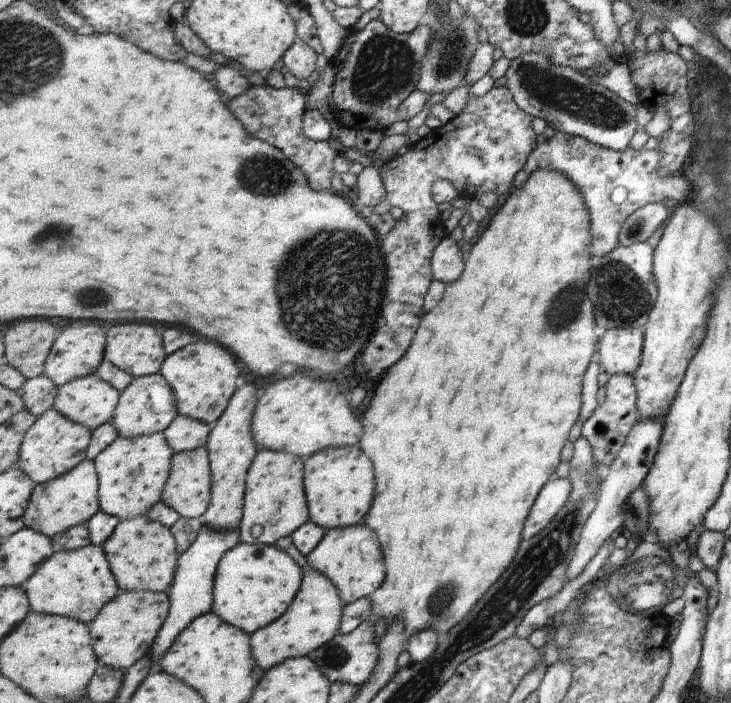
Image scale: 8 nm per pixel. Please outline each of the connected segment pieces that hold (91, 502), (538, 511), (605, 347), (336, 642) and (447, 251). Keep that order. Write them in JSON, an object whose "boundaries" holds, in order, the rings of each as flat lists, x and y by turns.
{"boundaries":[[[87,458,63,476,58,476,45,484,36,485,30,505,27,506,23,516,26,526,52,538,76,526,85,525,102,510,98,478,95,461]],[[554,477,551,479,551,482,539,494,539,498,535,501,535,506,527,518,527,526,523,532,525,540,531,540,555,520,557,514,569,502,571,490,573,490,573,484,568,478]],[[608,329,599,339,598,354,594,359,610,375,634,375,642,365,644,329]],[[365,621,359,628,356,628,351,634,337,634,337,636,326,645,314,650,308,654,319,664,323,670,323,674,331,680,331,682,347,682,347,684,355,684,362,687,374,673,375,666,378,665,380,654,380,641,375,641,375,628,373,621]],[[447,235,435,249,432,258,434,280,445,282,447,285,457,282,466,269,466,262,463,262,464,254,457,247,457,242]]]}

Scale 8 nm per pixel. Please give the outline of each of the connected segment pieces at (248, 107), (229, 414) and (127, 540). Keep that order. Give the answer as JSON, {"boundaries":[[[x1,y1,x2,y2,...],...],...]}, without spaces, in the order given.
{"boundaries":[[[267,84,253,86,237,98,226,98,227,106,234,111,253,138,270,142,282,150,307,175,307,182,310,182,313,190,329,191,332,189,336,173,335,158,339,152,335,152,327,141,317,142,307,138,303,128,303,116,308,111,307,100,307,92,302,89,287,87,279,90]],[[244,384,231,397,230,405,227,407,226,412,223,413,223,416,212,425,206,447,210,451,214,484,210,509,207,511,207,514,202,516,202,519,204,520,204,524,213,526,215,530,236,530,242,524,244,509,246,508,247,477,250,473,251,465,254,464,255,457,258,456,258,452,260,451,258,444,255,442,254,431,251,430,257,406,258,399,255,386,253,384]],[[148,514,121,521,113,536,102,547,122,590,166,593,175,580,180,557,175,535,170,527]]]}

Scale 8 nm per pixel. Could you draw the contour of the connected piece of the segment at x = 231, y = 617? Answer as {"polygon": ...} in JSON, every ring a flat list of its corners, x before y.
{"polygon":[[239,543,219,563,215,577,214,613,249,634,279,620,298,596,303,568,276,545]]}

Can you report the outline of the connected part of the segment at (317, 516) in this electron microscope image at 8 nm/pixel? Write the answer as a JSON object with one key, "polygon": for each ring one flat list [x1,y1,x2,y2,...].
{"polygon":[[359,447,327,448,305,458,306,492,310,505,311,521,296,530,292,537,295,546,309,556,326,537,326,530,344,529,363,522,375,500,377,476,371,458]]}

